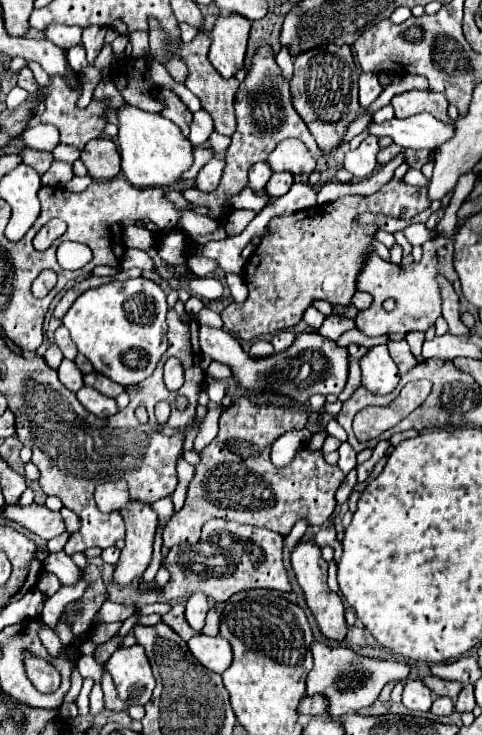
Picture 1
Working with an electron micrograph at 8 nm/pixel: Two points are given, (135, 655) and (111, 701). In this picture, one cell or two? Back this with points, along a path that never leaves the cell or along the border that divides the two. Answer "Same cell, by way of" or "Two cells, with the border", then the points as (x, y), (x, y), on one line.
Two cells, with the border (105, 667), (106, 670), (112, 675), (118, 696), (123, 700), (123, 703), (125, 703), (125, 705), (127, 705), (128, 707)

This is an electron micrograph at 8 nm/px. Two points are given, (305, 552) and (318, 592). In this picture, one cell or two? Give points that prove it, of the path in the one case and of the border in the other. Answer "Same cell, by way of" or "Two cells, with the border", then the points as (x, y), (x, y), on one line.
Same cell, by way of (312, 571)

